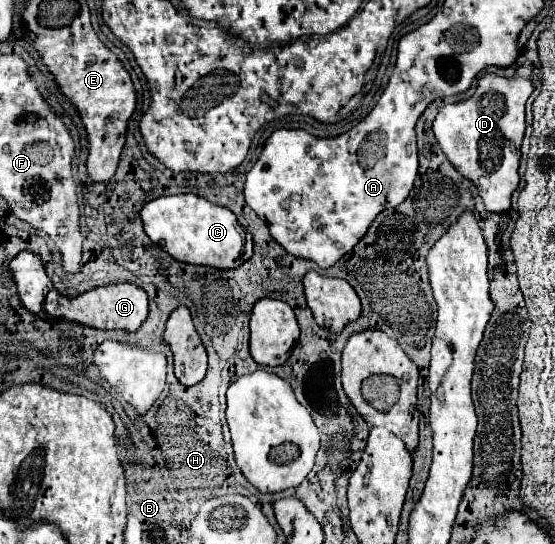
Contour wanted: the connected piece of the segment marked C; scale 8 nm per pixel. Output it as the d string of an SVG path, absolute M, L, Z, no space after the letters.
M195 194L161 196L147 202L141 210L141 222L151 242L163 248L177 262L231 270L247 262L253 254L251 234L237 222L235 214L229 208Z

